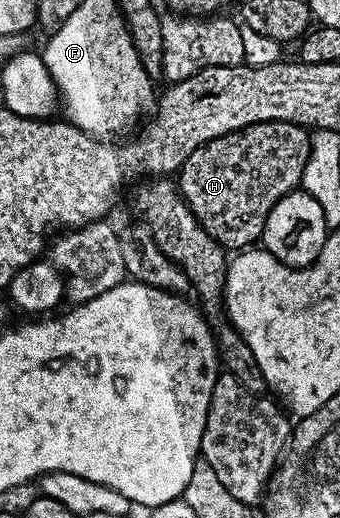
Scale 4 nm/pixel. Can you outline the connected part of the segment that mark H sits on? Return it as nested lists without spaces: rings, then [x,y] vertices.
[[[281,120],[257,122],[253,126],[221,134],[221,138],[213,138],[193,150],[177,173],[177,187],[197,222],[224,250],[246,250],[262,237],[273,206],[302,185],[310,153],[309,132],[302,124],[285,124]]]

